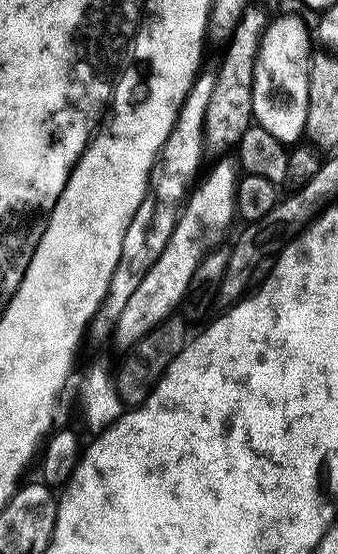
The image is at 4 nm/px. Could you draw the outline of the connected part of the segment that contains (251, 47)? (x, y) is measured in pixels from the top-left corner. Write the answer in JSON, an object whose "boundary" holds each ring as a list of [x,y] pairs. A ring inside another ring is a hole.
{"boundary":[[[247,18],[247,22],[237,22],[223,54],[223,63],[217,67],[218,78],[213,84],[212,96],[205,108],[203,122],[203,145],[208,151],[219,154],[222,150],[234,147],[247,127],[252,125],[253,92],[251,85],[255,79],[255,57],[259,54],[259,42],[263,35],[259,26],[267,29],[269,18]]]}

